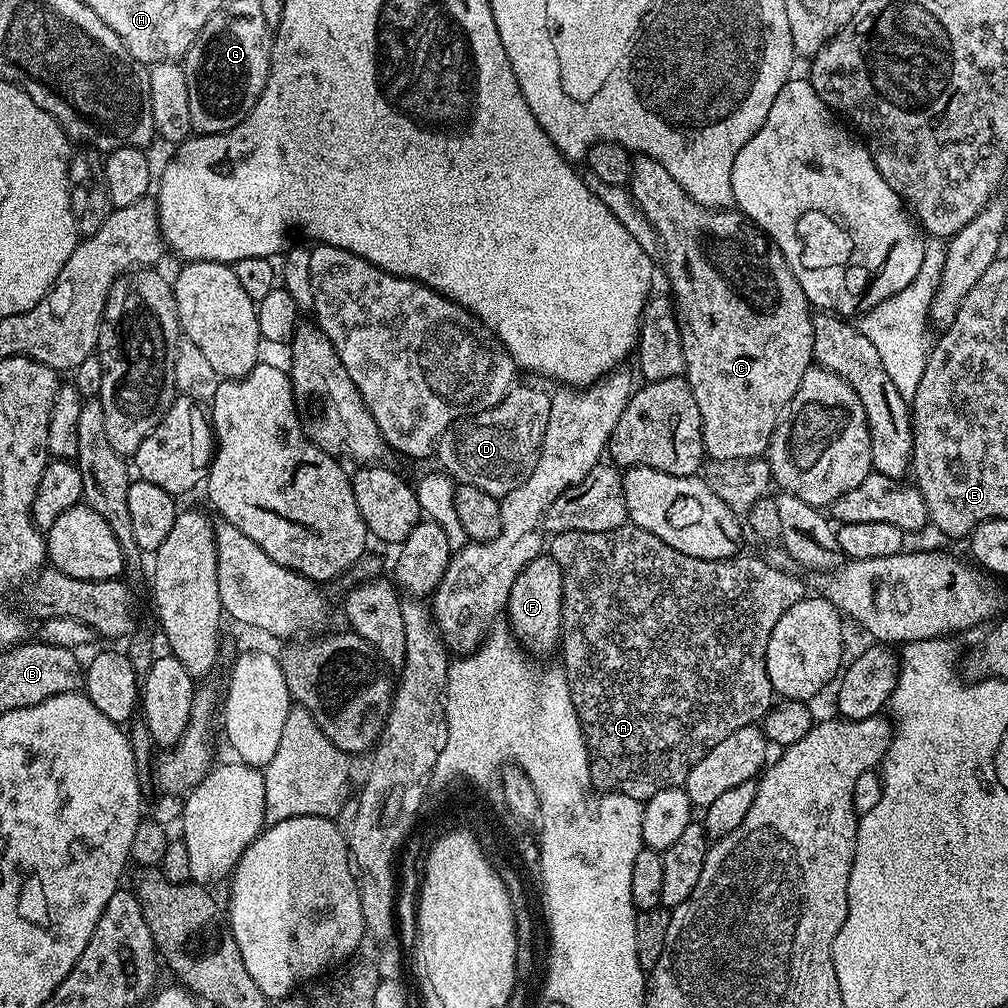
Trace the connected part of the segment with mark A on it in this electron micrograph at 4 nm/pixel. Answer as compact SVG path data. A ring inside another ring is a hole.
M629 522L623 528L609 532L558 532L551 537L550 555L564 569L564 597L562 598L562 667L568 677L568 689L580 719L588 747L588 765L592 782L597 788L621 792L630 798L647 802L658 790L678 788L687 780L690 770L722 738L730 738L734 730L742 730L750 723L763 721L774 703L770 674L766 674L766 642L778 618L806 594L802 581L791 571L783 572L770 566L759 555L737 554L731 560L703 560L682 554L654 534Z

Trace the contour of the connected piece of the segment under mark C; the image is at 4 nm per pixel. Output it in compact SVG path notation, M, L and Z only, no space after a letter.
M632 156L632 173L630 174L630 191L632 199L640 208L640 213L650 222L656 232L659 247L664 248L664 268L668 271L668 284L672 287L671 299L676 310L676 325L680 327L680 341L684 355L684 376L690 390L694 394L694 402L698 402L698 414L702 418L702 438L704 451L712 460L754 460L763 457L768 451L768 443L772 440L772 432L780 423L789 402L794 398L798 386L802 382L802 374L813 367L812 347L814 346L814 330L812 329L813 309L810 307L802 286L798 286L798 278L790 270L782 250L774 241L769 240L755 224L749 222L739 211L706 208L694 202L678 182L674 182L674 174L662 166L653 156Z

